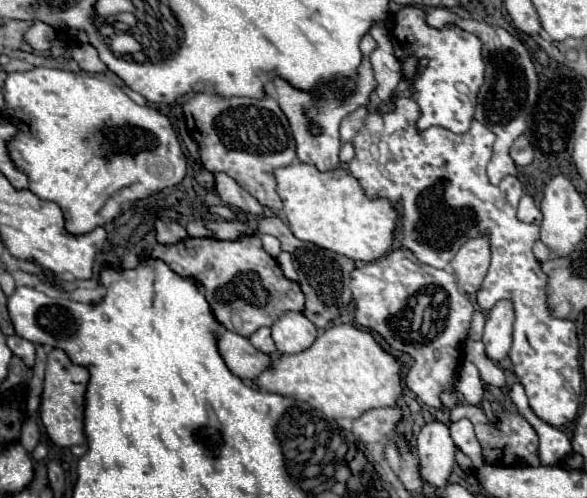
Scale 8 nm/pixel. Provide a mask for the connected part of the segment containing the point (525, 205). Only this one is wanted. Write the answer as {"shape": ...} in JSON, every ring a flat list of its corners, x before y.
{"shape":[[523,195,519,201,519,209,517,209,517,217,523,223,541,223,541,211,535,207,533,199,529,195]]}

